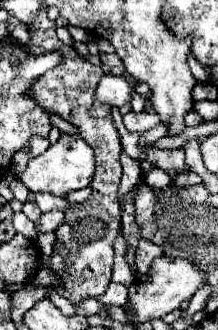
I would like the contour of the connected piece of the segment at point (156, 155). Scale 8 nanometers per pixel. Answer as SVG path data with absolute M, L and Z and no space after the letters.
M148 149L148 161L152 161L156 167L164 169L172 179L176 179L178 173L190 171L184 163L184 149L172 149L172 151L160 151L160 149Z

